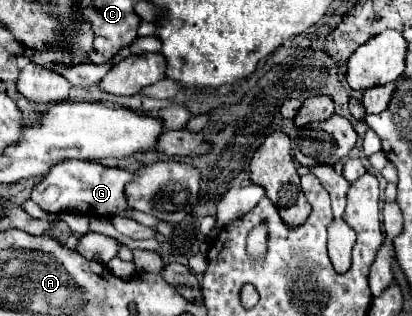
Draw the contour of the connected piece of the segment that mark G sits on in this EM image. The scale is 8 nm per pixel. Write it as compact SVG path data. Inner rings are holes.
M66 160L58 166L52 166L50 172L32 188L32 200L50 214L60 214L66 210L104 216L110 218L114 214L126 216L126 196L124 184L132 180L132 174L120 168L106 168L98 162L84 162L84 160Z

